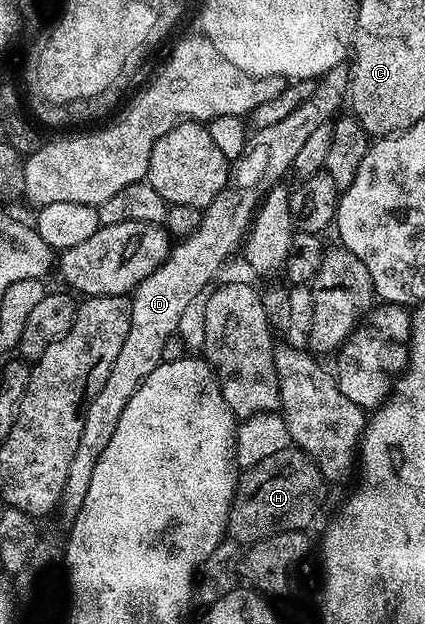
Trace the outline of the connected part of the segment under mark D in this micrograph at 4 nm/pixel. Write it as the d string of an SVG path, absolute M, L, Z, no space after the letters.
M345 65L331 69L326 75L322 75L320 79L316 80L311 97L307 97L297 109L292 110L287 117L284 117L283 121L278 121L275 125L270 125L267 128L256 129L248 136L245 152L238 159L230 162L227 181L223 185L223 189L219 189L219 193L215 193L215 201L211 201L211 205L207 205L201 211L199 225L192 234L176 242L163 264L138 284L132 292L130 325L126 340L123 341L123 346L113 362L113 367L111 367L105 384L85 407L82 436L79 437L78 448L75 449L64 491L61 494L61 511L62 513L64 511L69 516L69 519L76 518L83 507L83 501L87 499L91 476L98 464L99 457L103 455L108 442L115 435L115 428L119 425L119 418L122 416L123 409L126 408L127 401L134 395L138 385L162 363L165 344L177 333L176 329L180 325L189 305L196 299L203 287L208 288L210 286L210 284L208 285L209 279L216 277L217 270L225 263L225 258L236 247L238 250L245 238L245 232L249 230L249 224L253 221L253 215L261 204L261 200L265 198L265 194L271 188L278 186L284 180L281 178L285 174L290 174L293 171L295 156L299 154L301 147L311 137L311 132L314 129L320 129L323 125L332 124L333 120L337 118L339 112L344 108L341 106L346 106L350 72L350 68Z

